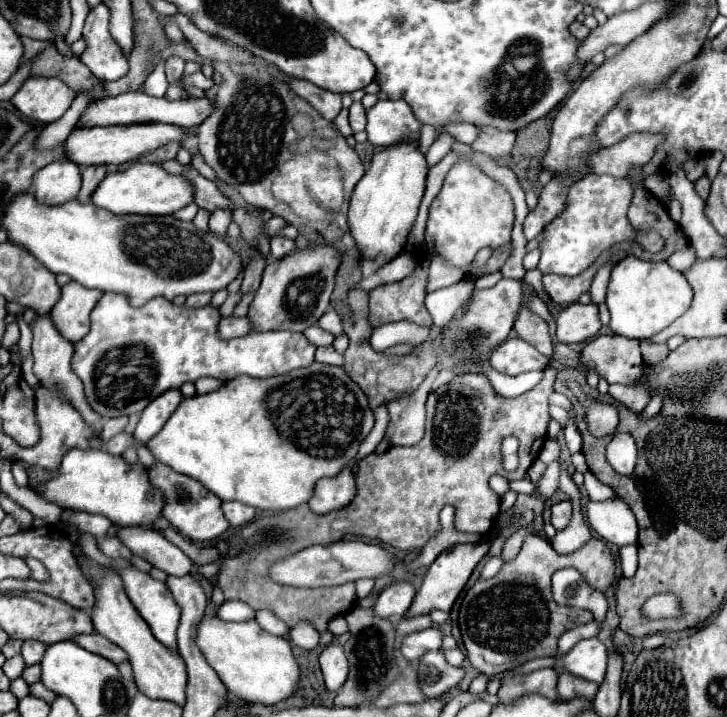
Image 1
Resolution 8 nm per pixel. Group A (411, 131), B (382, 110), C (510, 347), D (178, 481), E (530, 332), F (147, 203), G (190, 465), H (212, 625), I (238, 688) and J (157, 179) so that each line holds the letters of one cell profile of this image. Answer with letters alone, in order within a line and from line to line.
A B
C
D
E
F J
G
H I

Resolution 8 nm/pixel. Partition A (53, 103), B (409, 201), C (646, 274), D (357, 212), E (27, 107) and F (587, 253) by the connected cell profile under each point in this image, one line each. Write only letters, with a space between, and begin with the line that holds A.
A E
B D
C
F

